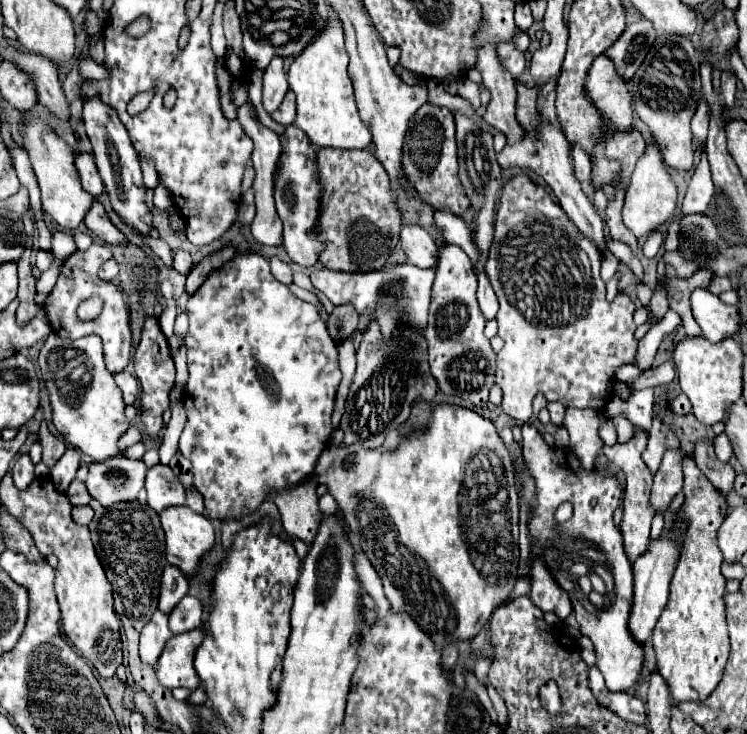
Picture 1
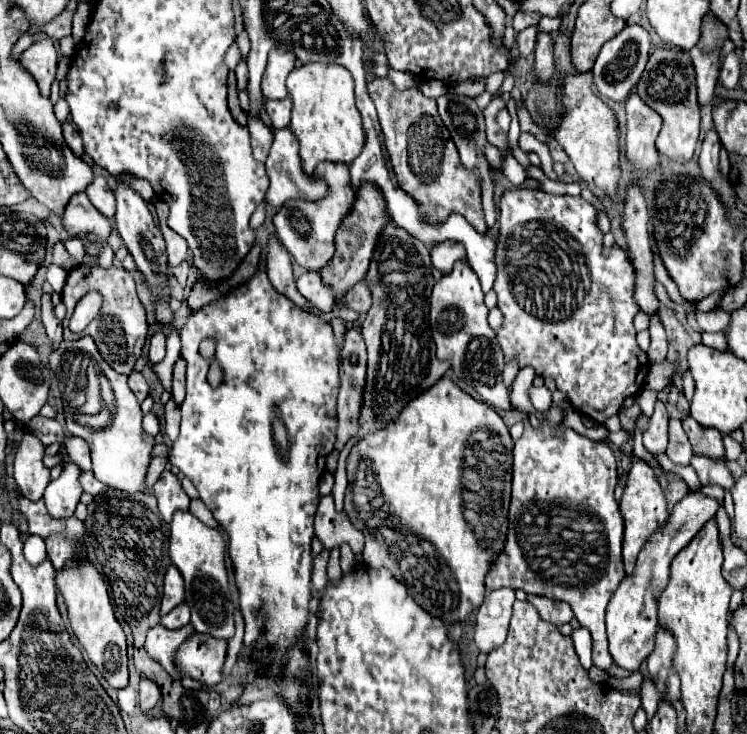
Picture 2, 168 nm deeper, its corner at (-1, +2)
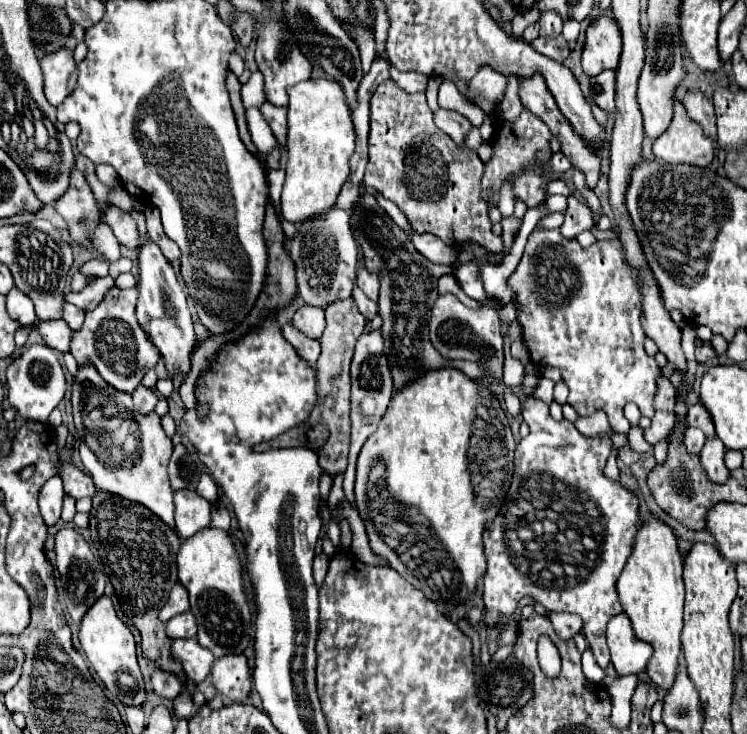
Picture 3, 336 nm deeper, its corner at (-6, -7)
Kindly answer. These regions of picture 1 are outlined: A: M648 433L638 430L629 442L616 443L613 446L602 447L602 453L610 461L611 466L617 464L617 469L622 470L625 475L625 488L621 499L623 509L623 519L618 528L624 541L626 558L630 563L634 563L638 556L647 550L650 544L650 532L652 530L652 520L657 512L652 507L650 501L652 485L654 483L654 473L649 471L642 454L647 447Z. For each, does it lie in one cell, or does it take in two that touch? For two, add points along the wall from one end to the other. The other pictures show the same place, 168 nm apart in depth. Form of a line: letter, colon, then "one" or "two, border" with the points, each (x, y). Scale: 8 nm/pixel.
A: one

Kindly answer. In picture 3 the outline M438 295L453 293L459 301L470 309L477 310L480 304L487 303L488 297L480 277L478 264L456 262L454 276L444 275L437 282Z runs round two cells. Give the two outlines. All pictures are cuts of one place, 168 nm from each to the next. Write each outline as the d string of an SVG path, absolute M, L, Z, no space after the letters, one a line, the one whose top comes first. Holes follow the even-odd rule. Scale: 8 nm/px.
M456 262L454 277L457 279L461 289L471 299L475 299L479 304L487 303L488 297L483 286L483 279L480 277L478 264L471 262L462 265Z
M444 275L437 282L438 286L438 295L445 295L445 293L453 293L459 301L465 304L466 307L470 309L477 310L480 304L475 299L471 299L468 295L466 295L465 291L461 289L461 286L458 284L457 279L451 275Z

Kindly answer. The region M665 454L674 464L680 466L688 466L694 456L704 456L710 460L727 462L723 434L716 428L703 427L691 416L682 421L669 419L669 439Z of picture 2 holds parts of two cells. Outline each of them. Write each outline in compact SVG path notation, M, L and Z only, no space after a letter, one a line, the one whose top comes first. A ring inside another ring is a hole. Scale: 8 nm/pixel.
M688 416L681 421L695 456L704 456L715 461L725 461L726 452L723 446L723 434L716 428L703 427L694 418Z
M669 419L669 439L665 454L674 464L680 466L688 466L695 456L680 420Z

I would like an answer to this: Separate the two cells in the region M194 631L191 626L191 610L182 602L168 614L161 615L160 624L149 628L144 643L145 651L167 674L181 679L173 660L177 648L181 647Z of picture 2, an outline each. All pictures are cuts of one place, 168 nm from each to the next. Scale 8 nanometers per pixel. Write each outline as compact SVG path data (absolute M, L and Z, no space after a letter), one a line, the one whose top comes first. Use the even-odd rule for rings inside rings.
M185 602L178 604L178 607L173 608L166 615L161 615L161 624L171 630L191 625L191 610Z
M156 624L150 627L145 639L144 648L150 659L155 660L162 668L174 678L179 678L180 674L174 666L173 660L177 653L177 648L189 639L190 634L194 633L191 625L171 630L163 624Z

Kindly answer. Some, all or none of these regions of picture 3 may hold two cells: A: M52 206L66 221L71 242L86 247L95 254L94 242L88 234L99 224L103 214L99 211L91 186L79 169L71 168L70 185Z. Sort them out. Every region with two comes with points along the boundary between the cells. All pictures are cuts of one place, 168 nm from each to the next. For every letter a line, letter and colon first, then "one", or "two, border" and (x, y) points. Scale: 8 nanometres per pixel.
A: one

